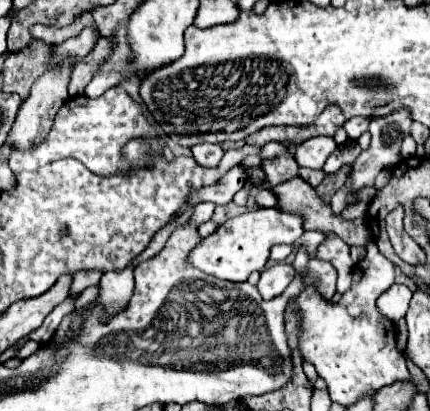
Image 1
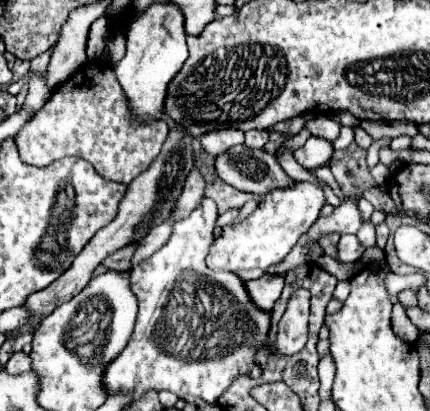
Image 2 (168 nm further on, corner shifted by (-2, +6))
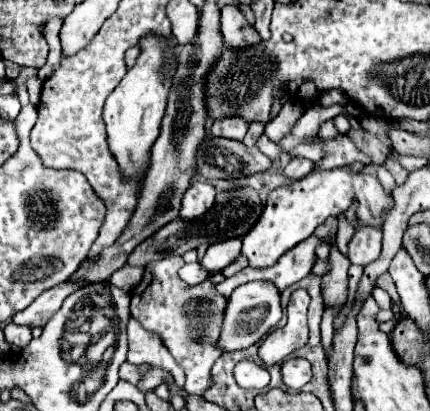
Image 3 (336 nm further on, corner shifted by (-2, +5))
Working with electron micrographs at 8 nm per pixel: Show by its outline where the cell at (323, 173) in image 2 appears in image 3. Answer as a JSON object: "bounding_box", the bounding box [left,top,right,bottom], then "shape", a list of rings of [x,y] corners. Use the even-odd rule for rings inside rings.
{"bounding_box":[348,223,382,267],"shape":[[[358,223],[354,229],[354,235],[348,243],[350,263],[364,267],[364,265],[376,261],[380,255],[380,245],[382,245],[382,231],[372,225]]]}

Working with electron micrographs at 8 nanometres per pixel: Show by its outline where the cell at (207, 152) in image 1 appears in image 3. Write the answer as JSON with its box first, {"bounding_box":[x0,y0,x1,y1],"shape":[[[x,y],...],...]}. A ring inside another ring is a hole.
{"bounding_box":[210,117,248,141],"shape":[[[228,117],[224,121],[214,121],[210,135],[212,137],[226,137],[226,139],[236,139],[242,141],[248,131],[248,123],[240,121],[240,117]]]}

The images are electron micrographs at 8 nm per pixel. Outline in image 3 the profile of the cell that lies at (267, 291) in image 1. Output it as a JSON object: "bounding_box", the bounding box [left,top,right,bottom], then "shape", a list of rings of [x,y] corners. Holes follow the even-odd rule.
{"bounding_box":[218,281,282,351],"shape":[[[252,281],[244,283],[228,299],[226,311],[224,311],[224,325],[220,333],[218,347],[222,351],[238,351],[254,345],[260,341],[272,327],[278,325],[282,317],[282,307],[280,307],[280,293],[272,281]]]}

